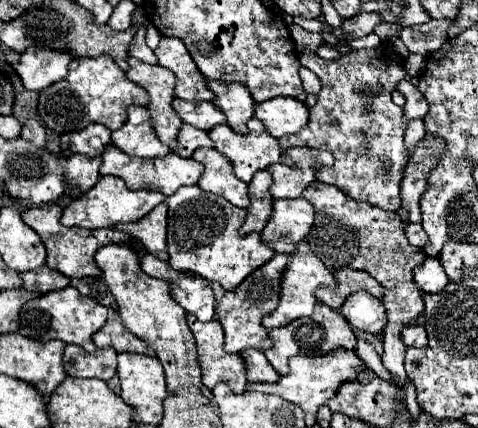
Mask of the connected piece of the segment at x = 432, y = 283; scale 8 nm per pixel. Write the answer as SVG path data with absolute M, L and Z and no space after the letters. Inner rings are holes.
M427 256L427 260L425 260L423 264L419 264L419 266L413 270L413 280L415 280L415 284L417 284L421 290L431 292L431 294L443 290L443 288L449 284L449 278L447 278L447 274L443 272L439 260L437 260L437 258L429 258L429 256Z

